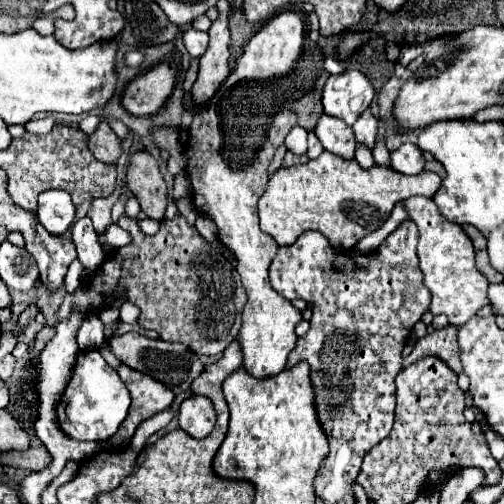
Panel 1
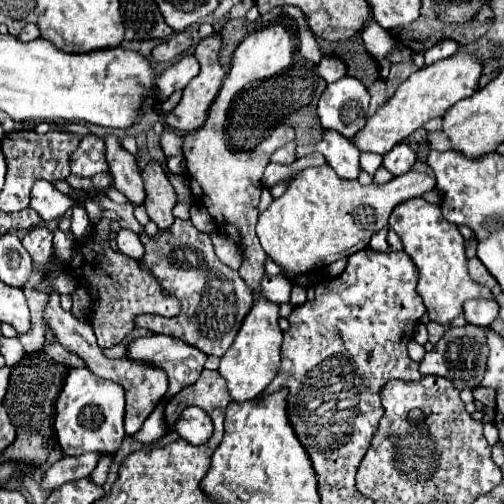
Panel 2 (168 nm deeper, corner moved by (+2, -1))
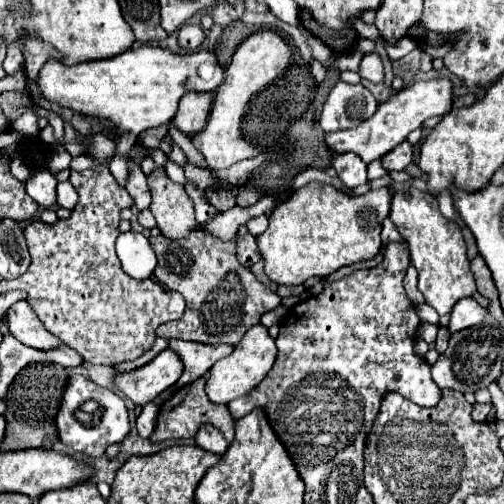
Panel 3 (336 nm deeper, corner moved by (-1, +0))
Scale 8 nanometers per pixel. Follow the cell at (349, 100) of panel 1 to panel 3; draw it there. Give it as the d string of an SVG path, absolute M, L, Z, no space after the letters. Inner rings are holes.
M339 80L323 106L319 122L325 132L347 130L371 118L375 110L377 100L363 84L347 84Z

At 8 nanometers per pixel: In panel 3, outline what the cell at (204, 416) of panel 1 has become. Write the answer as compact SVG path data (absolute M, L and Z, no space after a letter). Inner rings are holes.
M201 424L197 434L195 434L195 444L207 452L213 454L223 454L227 450L227 442L221 434L221 430L217 430L211 424Z

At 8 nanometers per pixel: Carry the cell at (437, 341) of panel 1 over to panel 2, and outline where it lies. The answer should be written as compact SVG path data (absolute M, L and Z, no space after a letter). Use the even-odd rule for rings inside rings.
M464 325L464 327L450 327L444 337L438 341L438 345L426 353L426 357L420 363L420 373L422 375L436 375L452 381L452 385L462 391L462 389L474 389L480 385L482 375L486 371L486 333L478 329L476 325Z

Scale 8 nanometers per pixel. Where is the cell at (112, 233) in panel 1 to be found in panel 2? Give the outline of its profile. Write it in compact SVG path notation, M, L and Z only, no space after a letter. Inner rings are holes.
M120 229L118 237L116 237L116 245L118 245L118 251L124 253L126 257L130 257L134 261L142 261L144 245L140 243L140 237L136 233L132 233L130 229Z

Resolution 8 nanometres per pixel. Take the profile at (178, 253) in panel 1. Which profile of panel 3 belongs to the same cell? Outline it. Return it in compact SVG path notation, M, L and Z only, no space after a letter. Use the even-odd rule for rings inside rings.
M191 230L191 234L181 240L151 236L149 242L157 254L155 278L163 286L169 286L169 290L183 294L187 302L183 318L157 326L157 336L161 338L235 346L251 326L259 324L265 312L277 308L281 302L281 298L263 286L249 268L237 262L235 242L213 240L205 230Z

